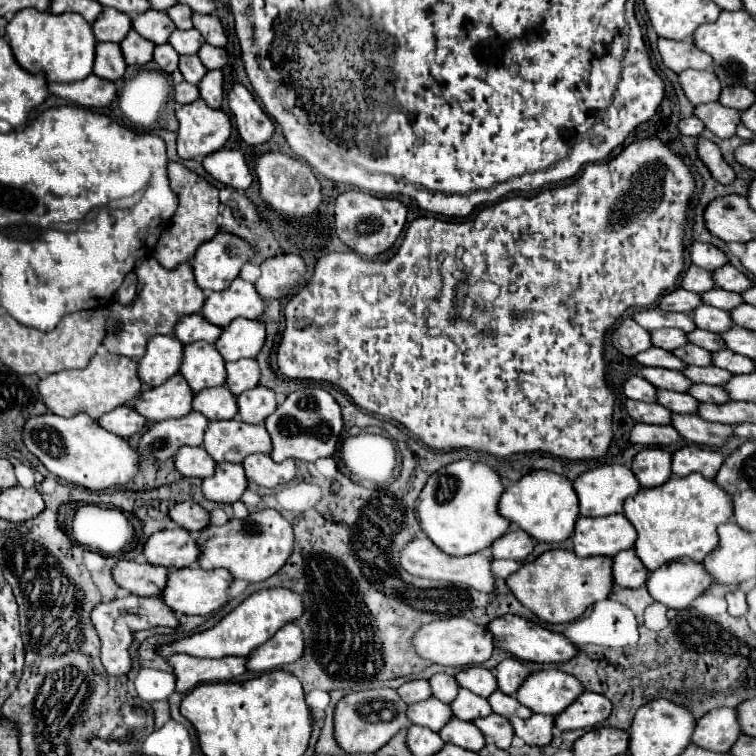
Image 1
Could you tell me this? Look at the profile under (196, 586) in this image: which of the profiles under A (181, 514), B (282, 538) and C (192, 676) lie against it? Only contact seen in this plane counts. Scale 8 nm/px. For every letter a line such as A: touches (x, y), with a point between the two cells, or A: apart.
A: apart
B: touches (215, 569)
C: apart

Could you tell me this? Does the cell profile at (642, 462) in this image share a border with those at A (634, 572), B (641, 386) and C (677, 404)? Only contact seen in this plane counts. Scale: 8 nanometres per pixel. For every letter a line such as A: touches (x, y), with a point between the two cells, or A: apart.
A: apart
B: apart
C: apart

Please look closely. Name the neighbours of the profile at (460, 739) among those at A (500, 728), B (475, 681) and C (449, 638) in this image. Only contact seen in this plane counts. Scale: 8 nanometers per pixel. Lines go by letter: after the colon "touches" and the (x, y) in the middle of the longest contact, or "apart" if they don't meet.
A: touches (479, 730)
B: apart
C: apart

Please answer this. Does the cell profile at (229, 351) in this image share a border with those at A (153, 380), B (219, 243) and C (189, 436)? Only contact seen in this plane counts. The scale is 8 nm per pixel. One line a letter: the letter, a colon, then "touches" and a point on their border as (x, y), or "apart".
A: apart
B: apart
C: apart

